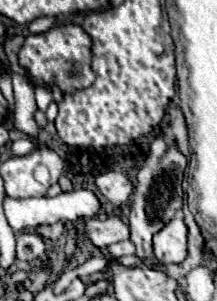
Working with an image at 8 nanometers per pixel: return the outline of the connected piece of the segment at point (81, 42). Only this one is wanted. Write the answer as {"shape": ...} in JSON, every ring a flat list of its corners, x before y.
{"shape":[[56,24,48,32,26,36,18,52,18,64,28,70,32,84,46,88,56,86,64,94,90,88,96,80,92,72,92,38,78,24]]}

